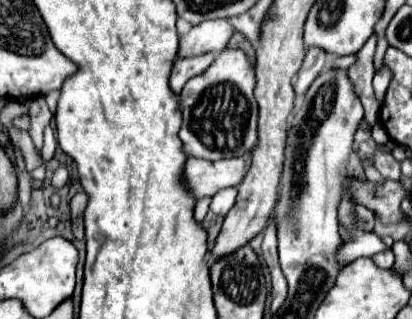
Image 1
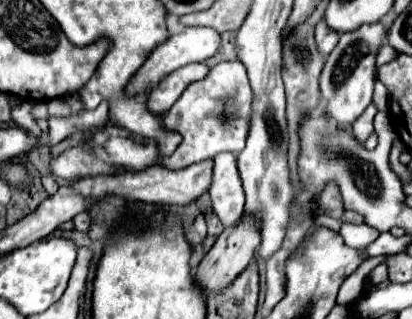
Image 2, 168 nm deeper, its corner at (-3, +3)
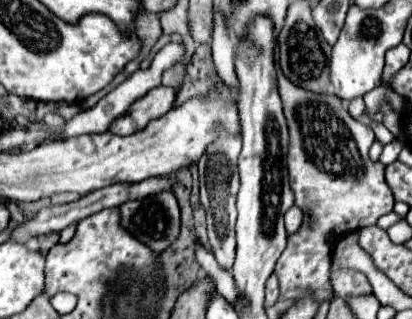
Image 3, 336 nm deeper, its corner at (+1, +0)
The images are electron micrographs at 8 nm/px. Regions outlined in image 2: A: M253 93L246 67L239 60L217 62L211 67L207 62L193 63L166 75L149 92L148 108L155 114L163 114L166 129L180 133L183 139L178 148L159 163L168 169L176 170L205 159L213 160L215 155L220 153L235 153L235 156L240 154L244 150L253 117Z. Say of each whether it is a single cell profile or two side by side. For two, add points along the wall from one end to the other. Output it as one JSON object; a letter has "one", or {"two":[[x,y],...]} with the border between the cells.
{"A":{"two":[[210,67],[202,78],[194,80],[162,113]]}}

